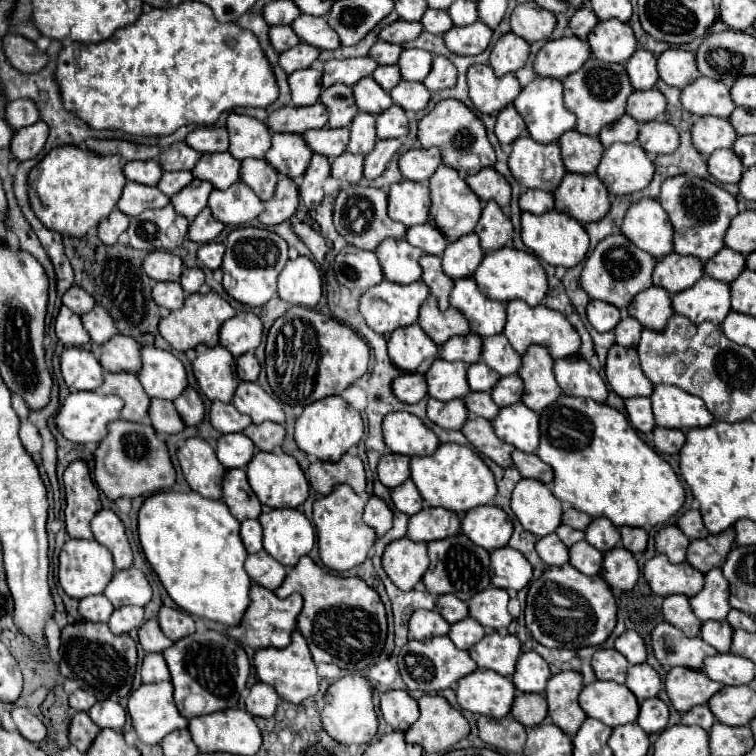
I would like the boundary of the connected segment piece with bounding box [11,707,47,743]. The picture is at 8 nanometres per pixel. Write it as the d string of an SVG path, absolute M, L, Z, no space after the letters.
M17 707L17 709L11 711L11 717L13 717L13 721L15 721L17 731L19 731L25 739L29 739L31 743L39 743L39 741L47 735L45 725L43 725L33 713L29 713L27 709Z

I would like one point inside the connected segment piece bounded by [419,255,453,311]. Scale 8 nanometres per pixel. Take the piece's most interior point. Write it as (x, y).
(439, 284)

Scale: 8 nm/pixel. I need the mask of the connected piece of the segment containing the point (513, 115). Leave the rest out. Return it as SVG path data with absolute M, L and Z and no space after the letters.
M513 105L505 107L499 115L497 115L497 125L495 125L495 135L499 139L501 145L509 145L513 143L517 137L525 135L527 125L523 121L523 117L517 113L517 109Z

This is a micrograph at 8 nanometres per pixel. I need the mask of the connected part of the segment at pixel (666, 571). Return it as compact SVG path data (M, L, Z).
M655 555L653 559L649 559L645 563L643 575L657 595L683 593L693 597L697 595L697 591L701 591L705 581L705 575L689 563L673 565L665 555Z

